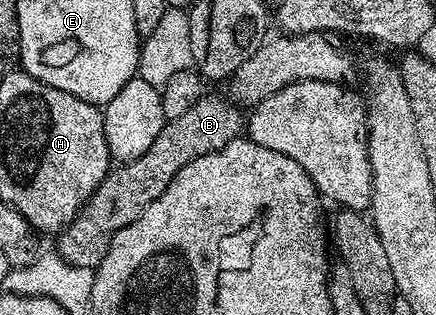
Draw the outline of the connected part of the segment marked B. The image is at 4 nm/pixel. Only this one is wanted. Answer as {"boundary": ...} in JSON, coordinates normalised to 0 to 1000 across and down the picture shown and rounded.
{"boundary":[[[482,298],[456,311],[452,330],[443,330],[443,343],[433,343],[433,356],[376,384],[369,419],[360,419],[360,444],[351,444],[351,457],[342,457],[342,470],[314,508],[284,514],[245,543],[241,571],[181,663],[177,689],[149,727],[133,733],[133,816],[147,819],[170,844],[211,851],[227,844],[232,825],[241,825],[241,800],[250,800],[250,775],[259,762],[259,749],[268,749],[268,737],[278,737],[278,724],[305,711],[305,698],[314,698],[314,686],[323,686],[323,673],[333,673],[333,660],[342,660],[342,648],[351,648],[351,635],[360,635],[360,622],[369,622],[369,610],[378,610],[378,597],[388,597],[397,559],[406,559],[406,546],[415,546],[415,533],[424,533],[424,521],[452,508],[452,495],[470,495],[479,483],[505,476],[516,457],[525,457],[537,438],[546,438],[560,422],[560,352],[541,337],[528,308],[500,311],[498,302]]]}

